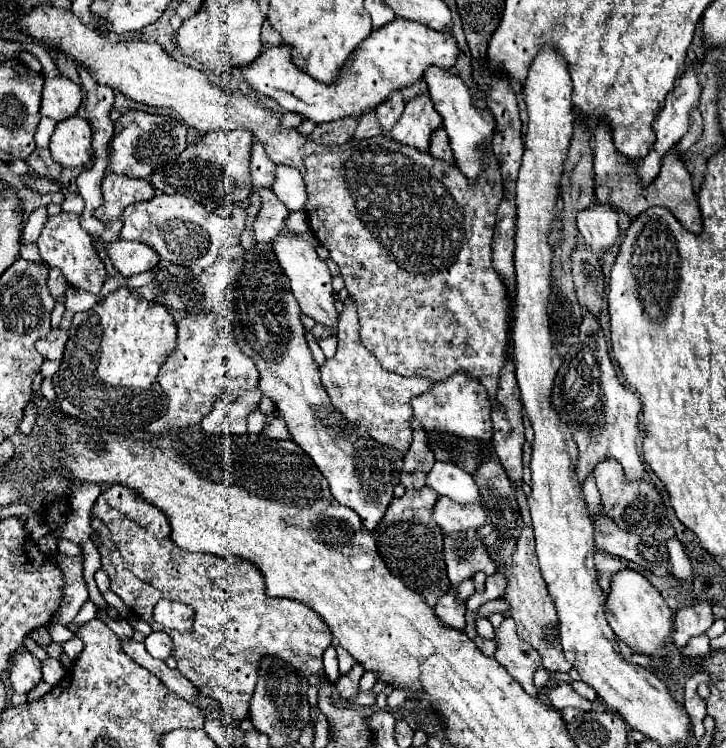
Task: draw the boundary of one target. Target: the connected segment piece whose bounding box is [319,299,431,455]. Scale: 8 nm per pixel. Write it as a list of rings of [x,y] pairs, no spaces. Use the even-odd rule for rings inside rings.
[[[351,299],[343,303],[343,313],[339,315],[337,325],[337,353],[335,357],[327,359],[319,373],[321,383],[333,403],[333,407],[343,415],[347,423],[355,423],[357,435],[371,435],[375,441],[383,445],[395,447],[401,455],[407,453],[411,445],[411,425],[409,419],[411,411],[411,397],[421,395],[423,391],[431,389],[431,381],[425,377],[401,377],[391,371],[385,371],[381,363],[363,347],[359,339],[359,325],[357,325],[357,309]]]

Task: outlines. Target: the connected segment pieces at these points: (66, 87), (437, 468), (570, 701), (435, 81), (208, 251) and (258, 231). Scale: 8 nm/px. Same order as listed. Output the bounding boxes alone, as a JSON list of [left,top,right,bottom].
[[41,77,83,121],[427,463,481,505],[541,683,591,711],[425,67,495,183],[121,195,227,269],[253,189,289,241]]

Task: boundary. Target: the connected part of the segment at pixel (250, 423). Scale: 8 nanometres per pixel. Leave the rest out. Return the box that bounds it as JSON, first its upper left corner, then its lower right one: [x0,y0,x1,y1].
[247,411,265,433]

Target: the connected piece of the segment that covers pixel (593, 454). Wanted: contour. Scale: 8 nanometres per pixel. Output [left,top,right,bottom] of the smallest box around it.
[551,315,647,485]

